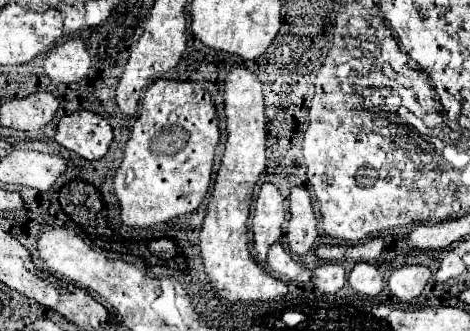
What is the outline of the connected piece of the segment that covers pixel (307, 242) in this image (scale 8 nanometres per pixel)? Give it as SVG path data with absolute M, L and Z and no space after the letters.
M299 186L291 190L289 208L291 208L291 220L285 234L289 248L293 254L305 254L309 248L315 246L319 238L317 216L315 216L311 194L307 192L307 188Z

